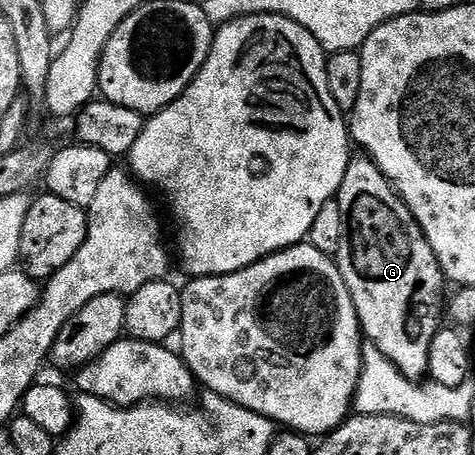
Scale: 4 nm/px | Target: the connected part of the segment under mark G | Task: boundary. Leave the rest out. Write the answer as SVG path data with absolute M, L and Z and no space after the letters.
M352 158L337 202L341 209L339 272L353 297L366 342L389 357L405 377L422 380L431 365L435 335L441 330L439 311L441 315L445 307L441 265L421 225L373 160Z

